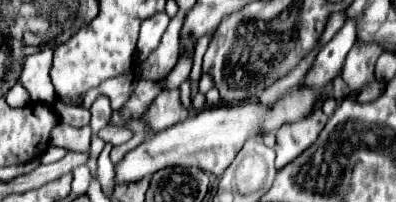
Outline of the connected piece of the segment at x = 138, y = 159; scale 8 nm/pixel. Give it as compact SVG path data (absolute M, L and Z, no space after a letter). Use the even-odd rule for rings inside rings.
M297 86L287 96L283 96L273 108L265 108L257 100L233 104L233 106L229 104L211 106L193 118L187 118L179 124L173 124L153 134L141 146L129 150L117 164L113 164L115 168L113 180L115 184L139 182L141 178L151 176L157 170L169 166L197 166L201 170L209 170L219 180L223 170L231 164L231 160L241 150L247 138L259 136L265 130L277 130L279 126L283 126L283 122L291 122L291 120L299 120L299 116L307 116L307 112L311 112L311 108L319 104L319 98L321 92L299 92Z

